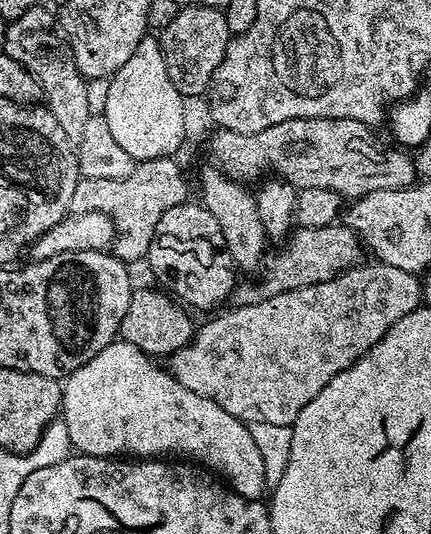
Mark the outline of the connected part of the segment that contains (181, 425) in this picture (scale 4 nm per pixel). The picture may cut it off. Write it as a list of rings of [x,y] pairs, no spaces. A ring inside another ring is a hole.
[[[116,340],[110,342],[105,348],[101,348],[101,352],[97,352],[97,356],[93,356],[93,360],[81,364],[81,368],[77,368],[72,374],[67,375],[62,383],[63,404],[61,407],[61,419],[69,430],[69,440],[72,447],[78,453],[97,456],[98,458],[130,456],[135,460],[155,460],[160,456],[182,456],[184,459],[194,460],[196,463],[206,467],[208,471],[214,472],[241,496],[256,500],[262,499],[265,491],[268,489],[268,484],[265,480],[265,464],[261,461],[261,452],[257,449],[257,444],[253,440],[250,425],[241,418],[229,416],[229,412],[225,412],[225,408],[221,408],[221,404],[213,404],[213,400],[209,400],[205,396],[197,396],[197,392],[189,392],[189,388],[185,388],[185,384],[181,384],[170,372],[164,369],[164,367],[162,370],[155,362],[158,361],[152,355],[141,352],[141,348],[137,348],[133,344],[122,340]]]

